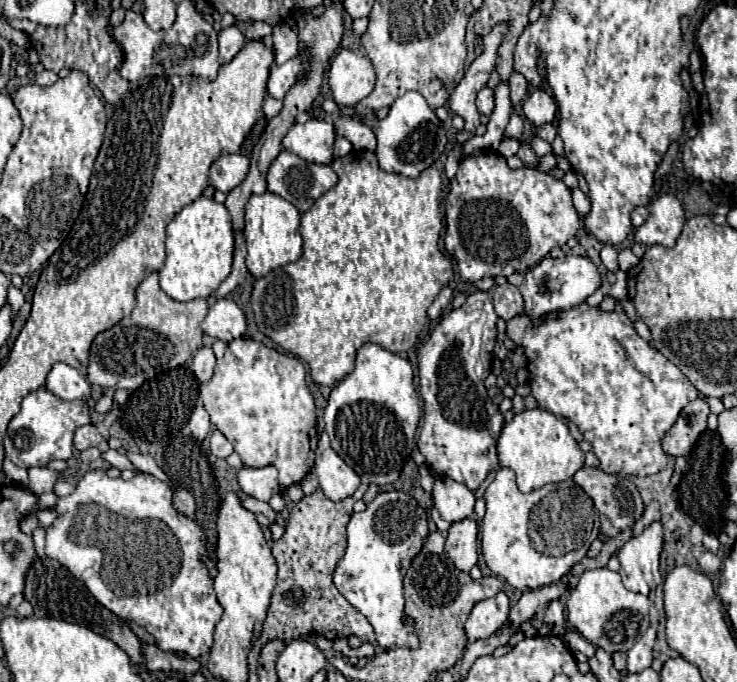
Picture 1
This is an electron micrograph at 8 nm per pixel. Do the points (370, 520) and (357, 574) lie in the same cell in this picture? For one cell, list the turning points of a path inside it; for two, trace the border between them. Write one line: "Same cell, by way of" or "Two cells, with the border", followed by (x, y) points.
Same cell, by way of (361, 547)

